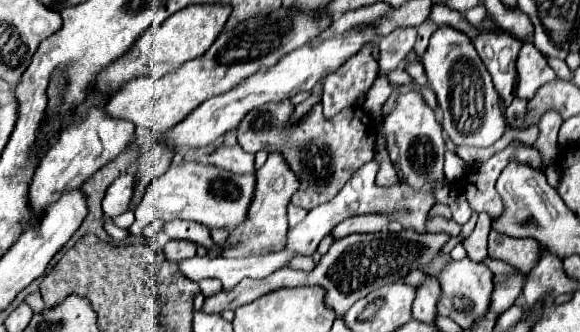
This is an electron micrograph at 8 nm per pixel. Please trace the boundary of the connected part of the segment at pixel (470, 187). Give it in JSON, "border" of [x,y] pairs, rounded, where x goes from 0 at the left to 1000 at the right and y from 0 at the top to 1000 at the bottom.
{"border":[[[874,440],[860,464],[847,470],[840,488],[816,494],[798,536],[798,578],[805,584],[812,627],[822,639],[843,639],[847,663],[860,651],[860,639],[867,639],[867,614],[860,602],[860,584],[853,578],[853,548],[867,506],[881,488],[881,476],[912,488],[919,506],[933,506],[929,464],[916,440],[909,446]]]}

